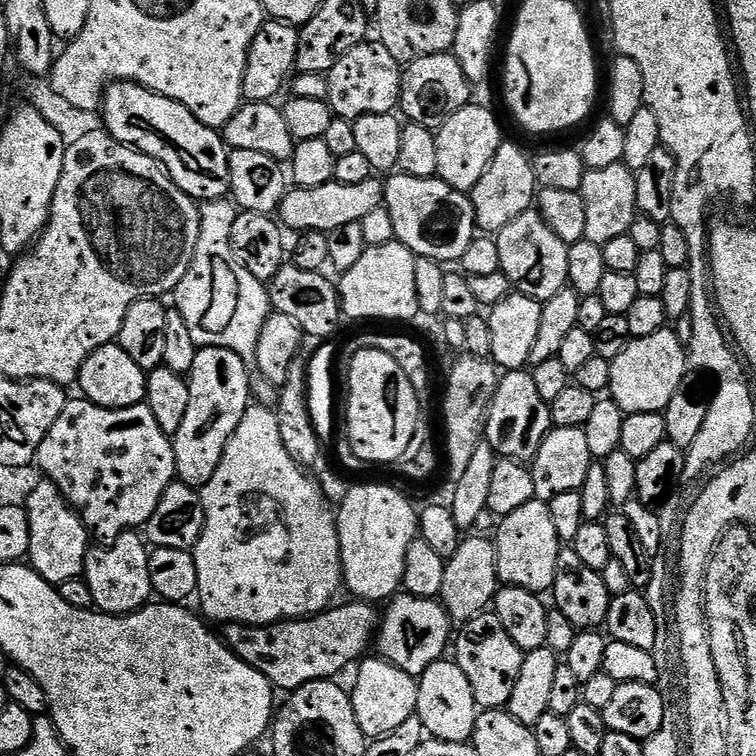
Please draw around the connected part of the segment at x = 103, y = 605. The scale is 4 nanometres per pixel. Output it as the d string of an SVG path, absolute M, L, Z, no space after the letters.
M139 531L124 532L103 546L89 547L83 580L94 594L94 605L108 616L129 616L153 599L150 582L150 548Z

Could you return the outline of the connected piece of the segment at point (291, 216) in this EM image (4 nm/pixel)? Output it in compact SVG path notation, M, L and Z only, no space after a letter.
M373 178L360 183L359 186L346 186L333 182L313 188L293 187L284 195L284 200L278 209L278 216L283 227L288 230L293 228L293 233L328 233L330 230L338 230L338 226L347 226L350 222L360 222L362 218L366 218L366 214L371 214L372 211L381 208L383 203L383 179Z

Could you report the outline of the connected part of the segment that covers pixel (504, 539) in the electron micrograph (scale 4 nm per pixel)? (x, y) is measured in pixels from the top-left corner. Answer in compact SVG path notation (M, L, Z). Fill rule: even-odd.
M537 499L526 502L526 506L503 517L499 524L494 543L498 554L500 584L510 588L525 588L537 594L547 593L556 577L558 554L562 547L547 503Z

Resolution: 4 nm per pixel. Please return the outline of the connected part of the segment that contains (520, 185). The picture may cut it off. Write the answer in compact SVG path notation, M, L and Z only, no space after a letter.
M501 143L494 162L482 174L478 186L471 192L472 205L476 215L476 226L481 233L495 234L501 232L518 214L529 211L538 195L536 175L532 169L532 160L516 144Z

